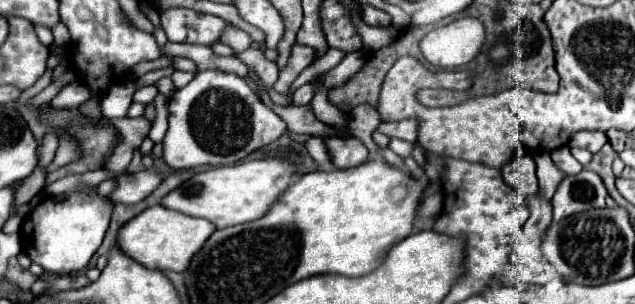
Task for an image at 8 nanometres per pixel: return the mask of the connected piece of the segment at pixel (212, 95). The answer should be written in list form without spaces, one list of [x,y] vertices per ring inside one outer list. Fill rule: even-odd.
[[[206,70],[198,72],[190,84],[178,88],[168,100],[168,132],[164,136],[164,152],[162,160],[172,170],[188,170],[196,166],[218,166],[218,164],[234,164],[246,158],[250,152],[272,144],[286,130],[286,122],[274,114],[252,88],[238,74],[222,72],[222,70]]]

